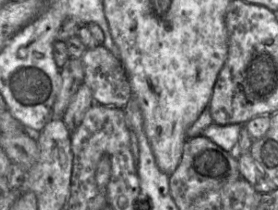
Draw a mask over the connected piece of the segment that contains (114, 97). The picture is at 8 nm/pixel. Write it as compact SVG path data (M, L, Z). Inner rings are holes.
M104 45L88 49L80 59L84 66L84 83L91 89L94 101L124 109L132 90L122 62Z

